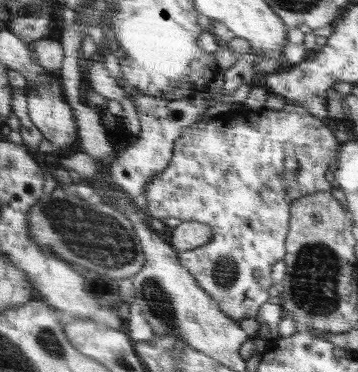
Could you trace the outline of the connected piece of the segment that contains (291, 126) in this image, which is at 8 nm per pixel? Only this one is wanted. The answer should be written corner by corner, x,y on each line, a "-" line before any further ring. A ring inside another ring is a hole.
288,104
275,111
266,107
245,110
240,106
238,110
222,112
208,122
190,125
176,139
170,164
158,176
154,176
150,184
146,184
139,202
153,218
174,217
181,221
198,221
212,228
212,241
179,253
181,264
194,276
198,286
202,286
202,290
214,298
218,308
228,318
252,318
258,314
260,306
268,302
268,288
274,284
270,278
272,266
284,259
290,204
310,194
332,192
326,172
330,164
338,160
338,148
340,144
334,132
304,107
-
286,156
296,158
299,164
296,171
285,170

